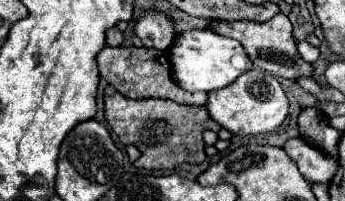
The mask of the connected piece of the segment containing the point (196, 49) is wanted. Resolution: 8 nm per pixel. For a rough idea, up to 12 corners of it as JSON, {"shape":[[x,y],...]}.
{"shape":[[211,29],[169,49],[185,91],[215,91],[249,71],[243,45]]}

